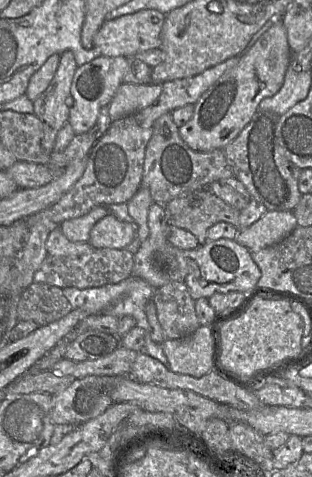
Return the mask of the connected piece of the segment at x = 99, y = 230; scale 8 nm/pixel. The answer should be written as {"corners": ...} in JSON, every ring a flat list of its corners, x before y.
{"corners":[[108,215,92,227,89,244,93,248,124,249,132,242,135,234,135,224]]}

